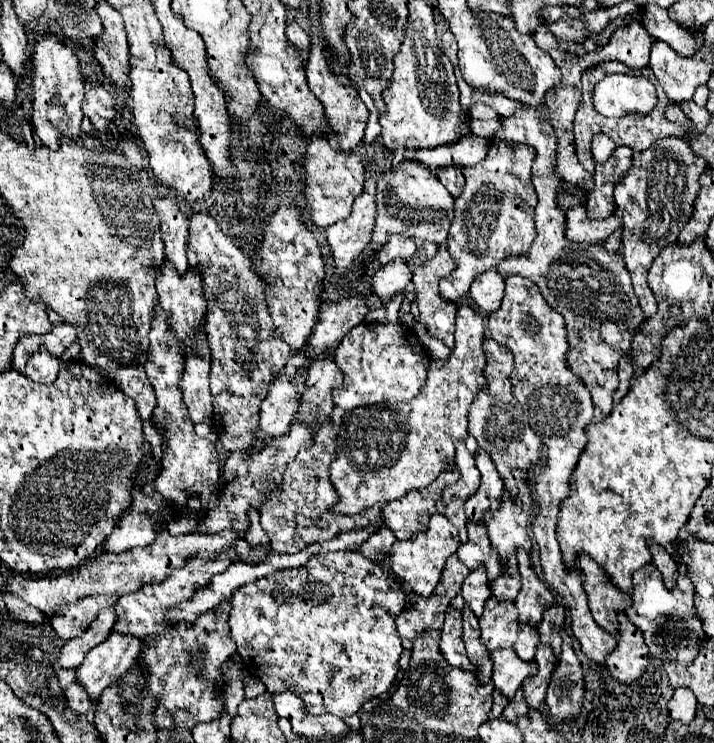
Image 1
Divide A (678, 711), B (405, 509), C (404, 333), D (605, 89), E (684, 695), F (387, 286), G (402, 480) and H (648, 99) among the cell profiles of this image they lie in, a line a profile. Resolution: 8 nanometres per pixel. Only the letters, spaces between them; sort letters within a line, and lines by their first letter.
A E
B
C
D H
F
G

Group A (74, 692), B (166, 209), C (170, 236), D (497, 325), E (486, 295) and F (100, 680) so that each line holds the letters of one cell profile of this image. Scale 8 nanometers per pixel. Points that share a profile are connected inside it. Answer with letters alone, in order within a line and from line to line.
A
B C
D
E
F

